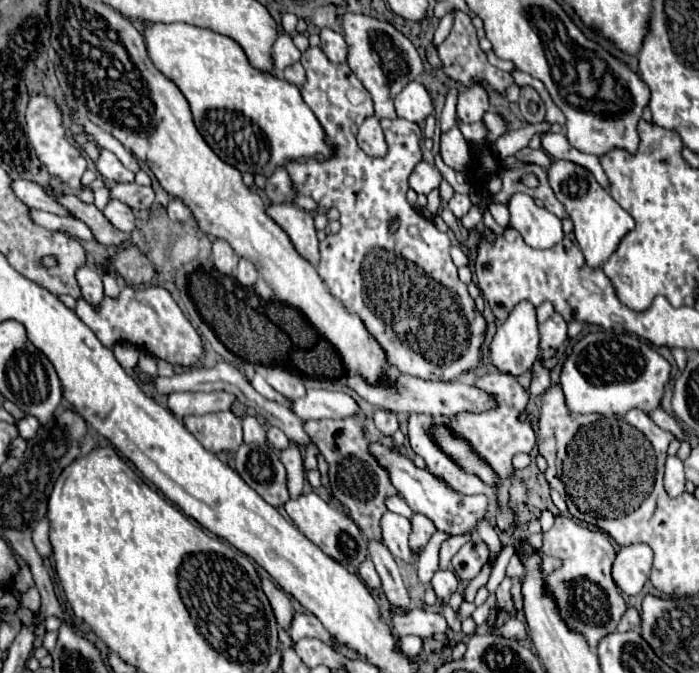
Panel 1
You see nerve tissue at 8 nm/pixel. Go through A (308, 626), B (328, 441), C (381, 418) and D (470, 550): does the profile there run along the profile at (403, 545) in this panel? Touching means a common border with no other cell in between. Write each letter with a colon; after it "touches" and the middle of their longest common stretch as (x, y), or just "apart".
A: apart
B: touches (380, 526)
C: apart
D: apart

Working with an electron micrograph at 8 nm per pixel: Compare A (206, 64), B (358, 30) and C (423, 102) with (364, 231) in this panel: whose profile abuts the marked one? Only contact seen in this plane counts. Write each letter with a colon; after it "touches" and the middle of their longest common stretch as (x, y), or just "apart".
A: touches (322, 130)
B: touches (362, 85)
C: touches (410, 120)

